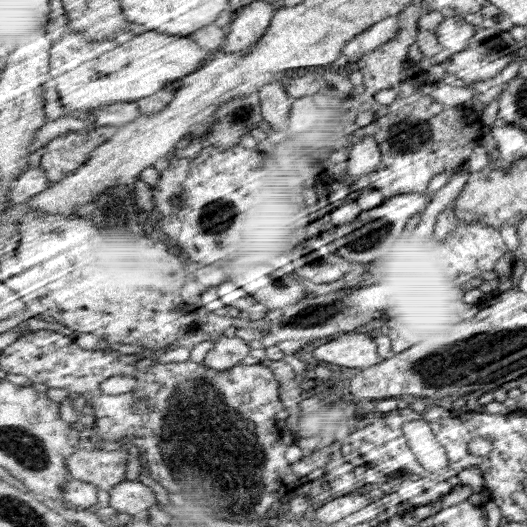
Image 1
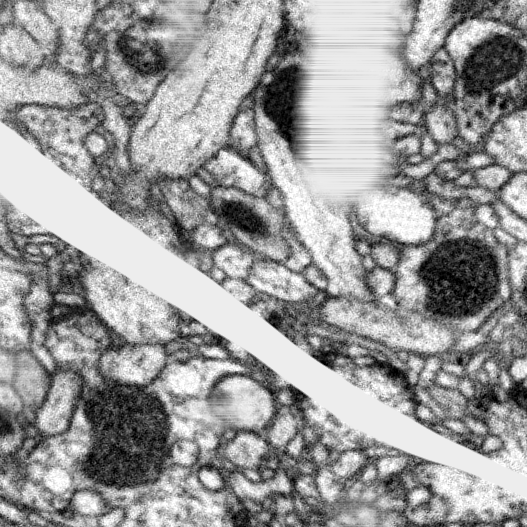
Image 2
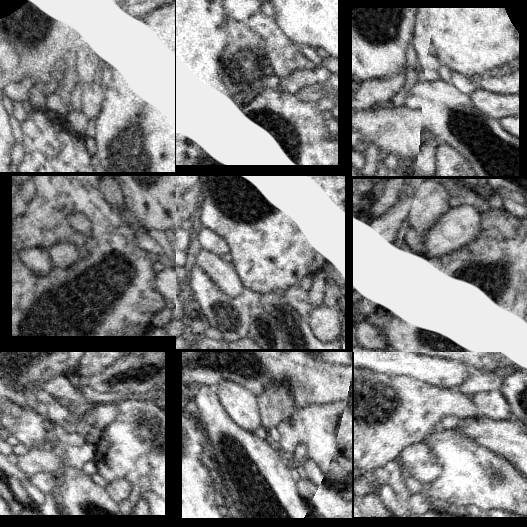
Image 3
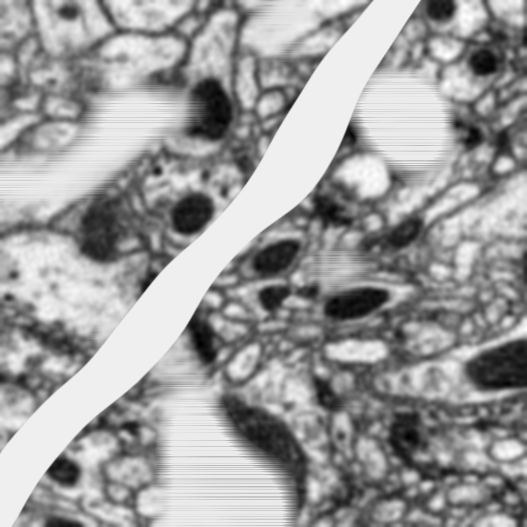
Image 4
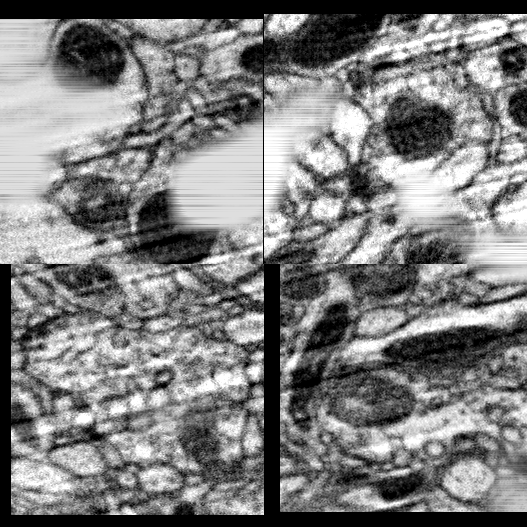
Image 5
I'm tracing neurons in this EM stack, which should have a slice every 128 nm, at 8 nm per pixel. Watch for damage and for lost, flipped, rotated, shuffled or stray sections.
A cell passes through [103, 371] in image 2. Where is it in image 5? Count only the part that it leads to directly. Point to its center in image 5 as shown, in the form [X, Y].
[255, 326]

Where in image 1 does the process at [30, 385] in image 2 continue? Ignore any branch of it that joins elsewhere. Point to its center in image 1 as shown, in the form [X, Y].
[103, 469]

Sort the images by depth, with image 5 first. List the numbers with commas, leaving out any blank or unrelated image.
5, 3, 1, 4, 2

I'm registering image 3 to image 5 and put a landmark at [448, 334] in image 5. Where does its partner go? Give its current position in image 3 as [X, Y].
[259, 477]

